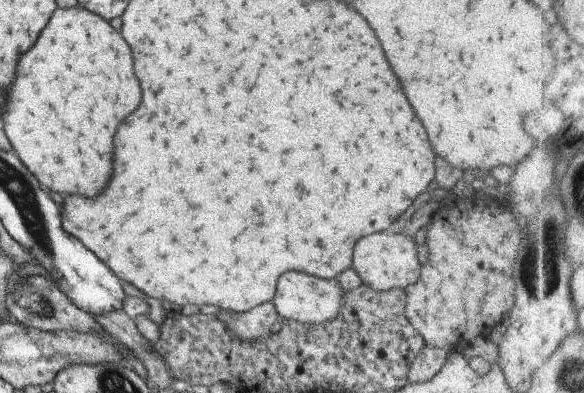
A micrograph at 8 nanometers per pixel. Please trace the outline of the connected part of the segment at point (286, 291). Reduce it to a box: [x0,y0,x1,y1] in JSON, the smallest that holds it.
[271,271,342,323]

